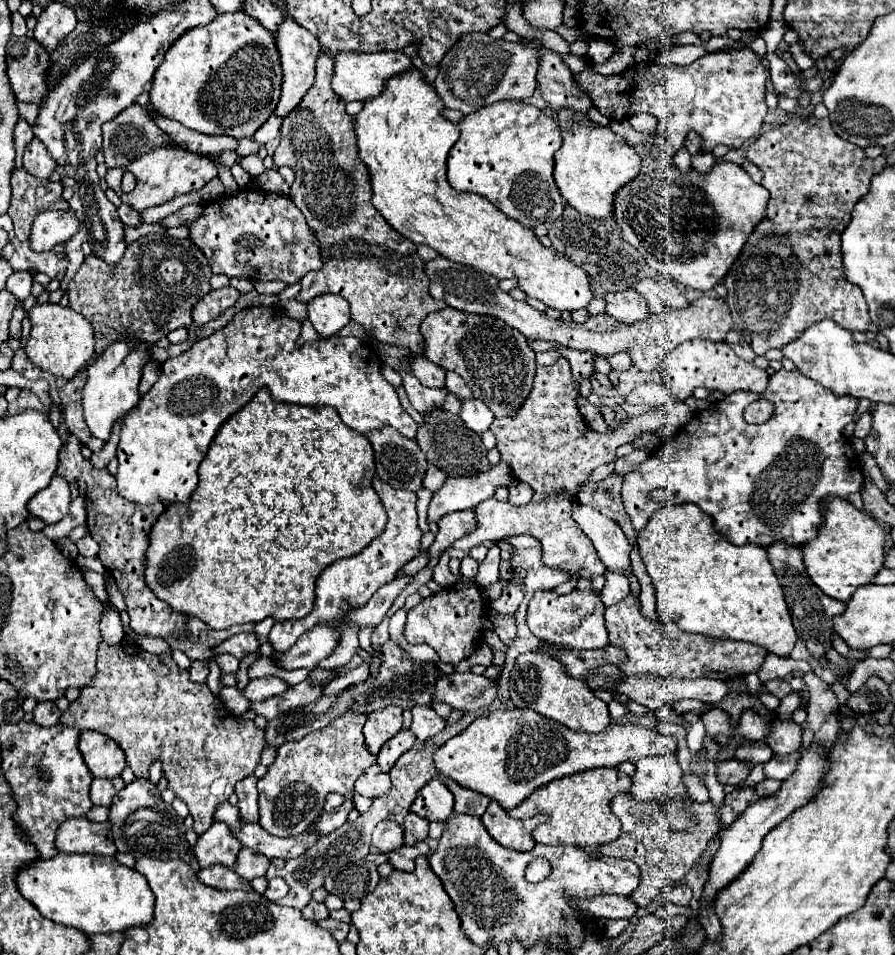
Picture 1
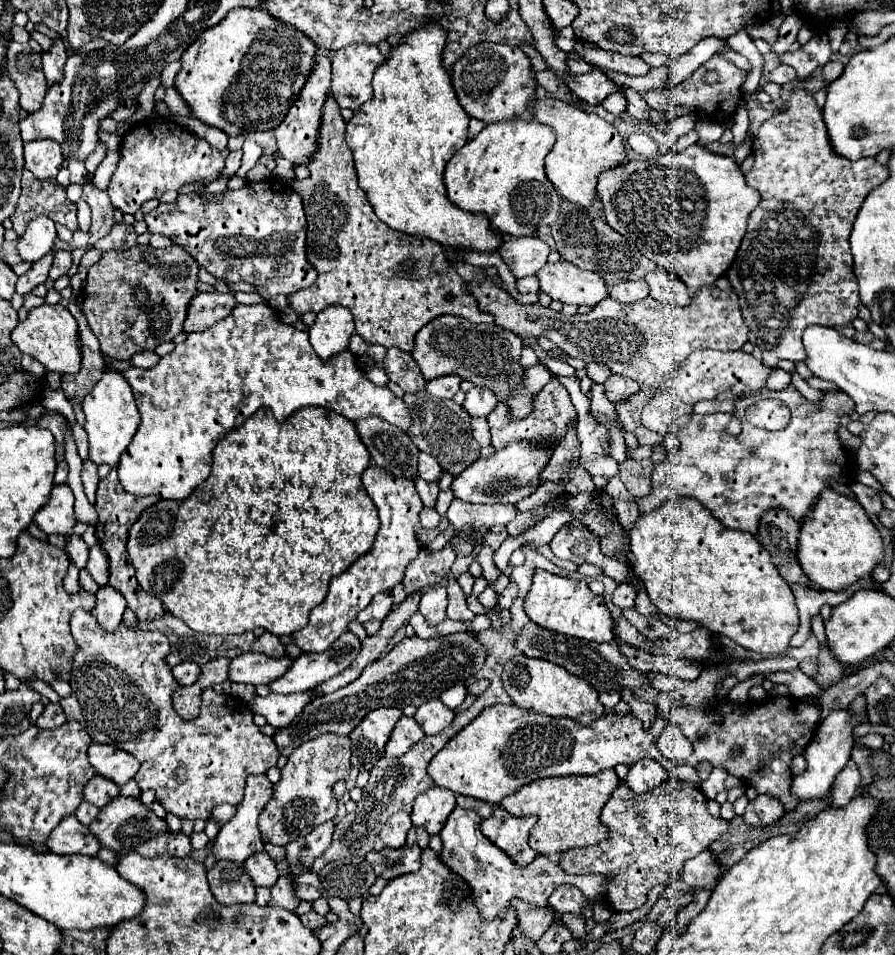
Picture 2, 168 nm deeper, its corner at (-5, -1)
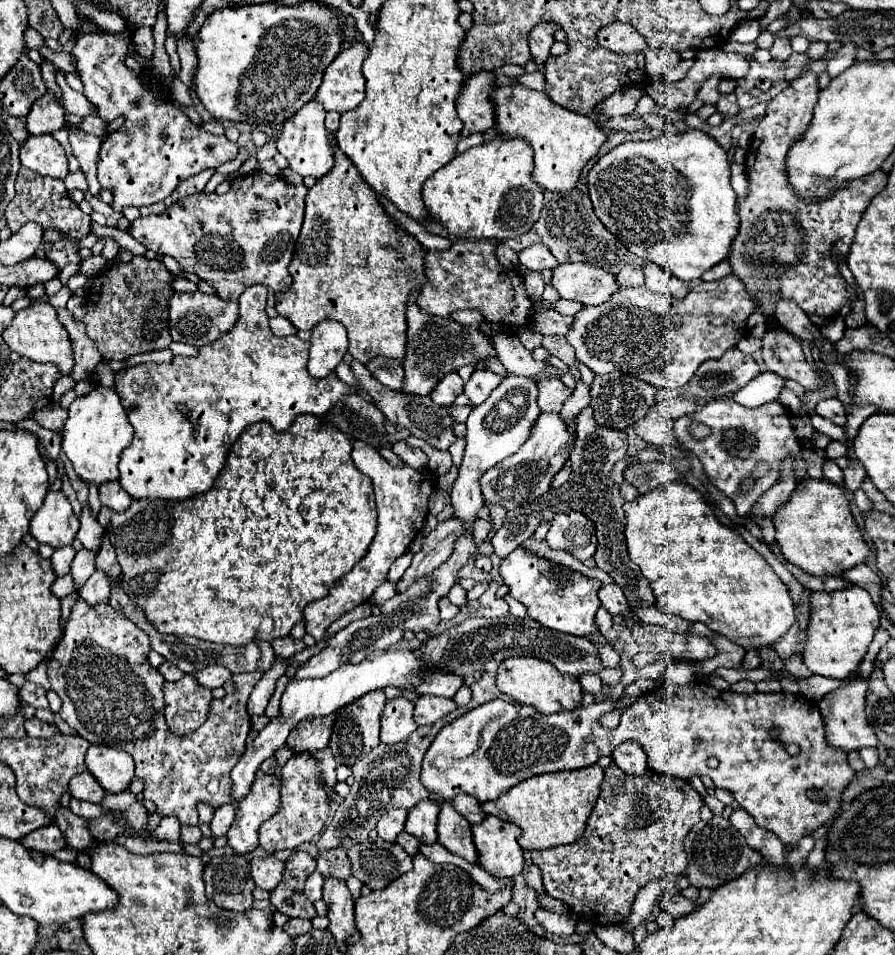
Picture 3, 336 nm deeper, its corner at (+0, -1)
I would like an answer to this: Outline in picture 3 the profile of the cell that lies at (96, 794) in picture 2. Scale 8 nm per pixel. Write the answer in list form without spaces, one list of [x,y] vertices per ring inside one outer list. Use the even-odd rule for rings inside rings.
[[[83,772],[83,774],[77,774],[75,778],[71,778],[69,786],[71,786],[71,796],[77,800],[101,804],[103,796],[105,796],[105,790],[89,772]]]

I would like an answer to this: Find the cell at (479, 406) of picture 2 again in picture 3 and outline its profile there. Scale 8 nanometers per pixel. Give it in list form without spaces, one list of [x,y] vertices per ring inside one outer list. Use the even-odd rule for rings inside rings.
[[[477,370],[473,372],[471,380],[465,384],[465,396],[471,400],[473,406],[479,406],[489,398],[491,390],[495,390],[501,384],[501,380],[503,376],[491,370]]]

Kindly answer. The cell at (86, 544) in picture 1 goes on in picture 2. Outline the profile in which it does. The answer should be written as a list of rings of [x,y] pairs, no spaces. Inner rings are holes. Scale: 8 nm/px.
[[[72,534],[66,538],[66,546],[64,546],[68,558],[74,562],[76,568],[84,568],[86,562],[88,562],[88,546],[86,542],[78,536],[78,534]]]

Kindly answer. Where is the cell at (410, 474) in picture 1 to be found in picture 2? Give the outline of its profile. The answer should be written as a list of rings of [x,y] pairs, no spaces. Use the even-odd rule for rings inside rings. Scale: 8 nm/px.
[[[372,416],[356,420],[356,432],[376,466],[392,472],[394,476],[416,476],[418,448],[404,430],[396,430],[396,426]]]

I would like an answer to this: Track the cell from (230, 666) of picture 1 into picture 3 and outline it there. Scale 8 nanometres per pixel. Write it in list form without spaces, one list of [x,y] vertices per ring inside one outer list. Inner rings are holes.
[[[195,672],[185,674],[179,682],[165,682],[165,718],[169,730],[175,734],[189,734],[197,730],[207,716],[211,690],[199,684]]]

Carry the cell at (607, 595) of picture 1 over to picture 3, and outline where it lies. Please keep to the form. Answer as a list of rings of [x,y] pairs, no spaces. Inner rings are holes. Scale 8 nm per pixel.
[[[617,584],[601,586],[599,600],[601,600],[601,606],[605,606],[613,616],[623,614],[627,610],[627,598],[625,598],[623,590]]]

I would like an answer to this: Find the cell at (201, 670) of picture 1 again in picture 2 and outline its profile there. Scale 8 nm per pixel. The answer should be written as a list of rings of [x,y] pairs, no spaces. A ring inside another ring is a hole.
[[[180,662],[180,664],[174,666],[172,670],[174,670],[174,672],[172,672],[174,678],[176,678],[182,686],[194,684],[194,682],[198,680],[198,676],[200,676],[200,666],[194,664],[194,662]]]

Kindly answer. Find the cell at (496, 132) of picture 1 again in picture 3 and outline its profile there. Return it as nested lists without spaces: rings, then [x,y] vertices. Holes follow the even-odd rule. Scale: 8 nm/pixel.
[[[495,138],[491,142],[473,146],[463,154],[457,154],[451,162],[439,168],[423,186],[423,202],[429,214],[441,222],[449,234],[463,238],[485,240],[509,240],[529,232],[543,210],[543,188],[533,180],[533,148],[523,138]]]

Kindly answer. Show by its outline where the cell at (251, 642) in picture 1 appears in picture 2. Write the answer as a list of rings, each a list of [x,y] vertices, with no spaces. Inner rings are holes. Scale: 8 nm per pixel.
[[[268,632],[262,634],[262,636],[254,642],[252,650],[254,650],[254,652],[262,652],[262,654],[266,654],[266,656],[270,656],[270,658],[282,658],[282,656],[286,656],[286,648],[284,648],[284,644],[280,642],[280,638],[274,636],[274,634],[268,634]]]

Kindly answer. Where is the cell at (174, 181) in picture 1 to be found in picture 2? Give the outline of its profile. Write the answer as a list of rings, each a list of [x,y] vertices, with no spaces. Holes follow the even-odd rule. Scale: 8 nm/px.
[[[150,116],[142,122],[136,122],[122,136],[120,162],[108,186],[110,202],[124,214],[134,214],[146,200],[160,198],[168,190],[178,190],[180,186],[196,180],[216,180],[224,168],[226,156],[228,152],[212,148],[204,138],[194,136],[170,118]]]

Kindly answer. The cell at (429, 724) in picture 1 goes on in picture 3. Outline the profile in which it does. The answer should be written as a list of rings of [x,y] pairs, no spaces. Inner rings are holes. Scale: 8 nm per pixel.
[[[423,694],[417,698],[415,702],[415,710],[413,710],[413,718],[419,726],[425,724],[435,724],[439,718],[447,716],[451,710],[455,710],[455,702],[447,700],[447,698],[439,698],[439,696],[429,696]]]

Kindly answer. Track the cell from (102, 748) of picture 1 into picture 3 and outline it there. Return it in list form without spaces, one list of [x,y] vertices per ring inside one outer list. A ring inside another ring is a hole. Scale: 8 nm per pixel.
[[[89,746],[85,754],[87,770],[107,792],[123,792],[133,780],[133,758],[109,746]]]

